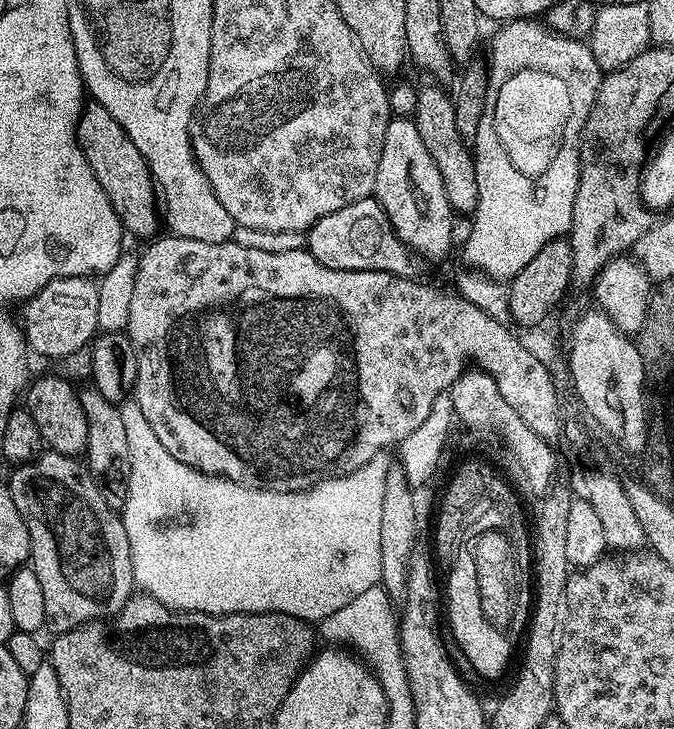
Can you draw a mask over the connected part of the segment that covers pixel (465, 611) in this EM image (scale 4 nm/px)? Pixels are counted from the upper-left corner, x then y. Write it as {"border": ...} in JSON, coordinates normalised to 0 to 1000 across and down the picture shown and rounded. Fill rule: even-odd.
{"border":[[[682,768],[677,781],[663,782],[662,793],[662,856],[671,860],[671,872],[684,897],[709,926],[724,933],[739,931],[757,916],[748,900],[760,905],[763,894],[754,890],[748,878],[742,878],[742,872],[736,872],[736,867],[730,867],[730,861],[724,861],[724,856],[718,856],[718,845],[712,845],[712,834],[706,834],[706,796],[700,796],[700,774],[694,774],[694,768]]]}

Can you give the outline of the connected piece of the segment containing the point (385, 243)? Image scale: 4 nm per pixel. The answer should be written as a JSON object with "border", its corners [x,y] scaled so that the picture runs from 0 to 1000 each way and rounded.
{"border":[[[552,269],[519,277],[507,283],[507,288],[496,288],[496,294],[484,294],[484,299],[472,299],[466,310],[454,320],[454,340],[478,365],[490,365],[496,370],[555,370],[556,373],[583,373],[586,379],[622,380],[625,353],[610,340],[604,340],[591,326],[591,321],[576,306],[576,296],[567,283]]]}

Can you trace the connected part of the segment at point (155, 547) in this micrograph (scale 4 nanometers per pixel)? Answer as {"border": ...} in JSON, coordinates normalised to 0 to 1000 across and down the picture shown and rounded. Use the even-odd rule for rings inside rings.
{"border":[[[191,546],[182,550],[177,556],[177,561],[181,568],[181,579],[190,587],[187,590],[187,608],[193,610],[193,667],[190,668],[190,683],[181,698],[181,712],[184,715],[184,726],[187,727],[187,738],[193,743],[193,754],[196,756],[196,794],[203,808],[212,809],[218,816],[226,818],[234,826],[240,826],[258,840],[304,840],[313,845],[340,845],[344,840],[417,840],[418,842],[441,845],[445,850],[473,853],[482,850],[490,842],[496,842],[496,837],[513,831],[513,826],[522,824],[524,820],[531,820],[531,815],[537,815],[542,809],[549,809],[553,804],[564,801],[564,789],[567,787],[567,678],[570,676],[570,656],[579,641],[577,632],[570,632],[571,627],[568,624],[558,626],[534,642],[527,642],[522,647],[513,647],[497,654],[482,654],[453,674],[421,675],[415,700],[407,700],[407,719],[344,719],[341,711],[347,708],[347,700],[362,697],[362,691],[353,691],[353,694],[347,691],[347,697],[341,697],[341,691],[315,691],[315,680],[318,680],[315,672],[320,672],[320,669],[303,669],[306,664],[309,667],[315,664],[315,653],[310,653],[307,647],[298,647],[295,642],[285,642],[280,636],[270,634],[264,628],[258,628],[258,623],[252,623],[252,617],[246,617],[246,612],[234,609],[234,595],[228,595],[227,587],[217,579],[217,568],[202,565],[200,547]]]}

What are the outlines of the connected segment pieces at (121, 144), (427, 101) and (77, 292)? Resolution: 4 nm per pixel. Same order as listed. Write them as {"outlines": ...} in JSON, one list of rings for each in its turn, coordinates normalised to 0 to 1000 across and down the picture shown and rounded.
{"outlines":[[[[131,140],[119,156],[113,192],[134,233],[139,233],[139,244],[145,244],[145,255],[151,255],[157,272],[163,272],[163,283],[178,295],[185,320],[191,325],[230,325],[231,311],[240,307],[234,295],[234,259],[220,233],[220,224],[211,217],[205,200],[193,195],[181,173],[175,173],[172,163],[150,143]]],[[[635,112],[641,115],[623,115],[617,122],[617,152],[614,155],[614,163],[620,173],[620,184],[626,184],[626,195],[632,199],[632,207],[638,211],[638,217],[644,217],[644,228],[650,228],[650,239],[656,239],[656,255],[662,261],[662,272],[668,277],[672,292],[682,294],[682,291],[694,291],[693,294],[705,292],[706,278],[709,277],[709,244],[706,243],[706,215],[702,204],[697,202],[696,193],[688,192],[682,184],[680,184],[680,167],[677,166],[677,145],[669,130],[665,132],[657,126],[654,117],[647,112]]],[[[105,379],[74,387],[56,398],[34,418],[33,454],[46,481],[59,488],[99,491],[111,483],[123,483],[138,471],[148,450],[145,409],[148,395],[141,383],[129,379]]]]}

